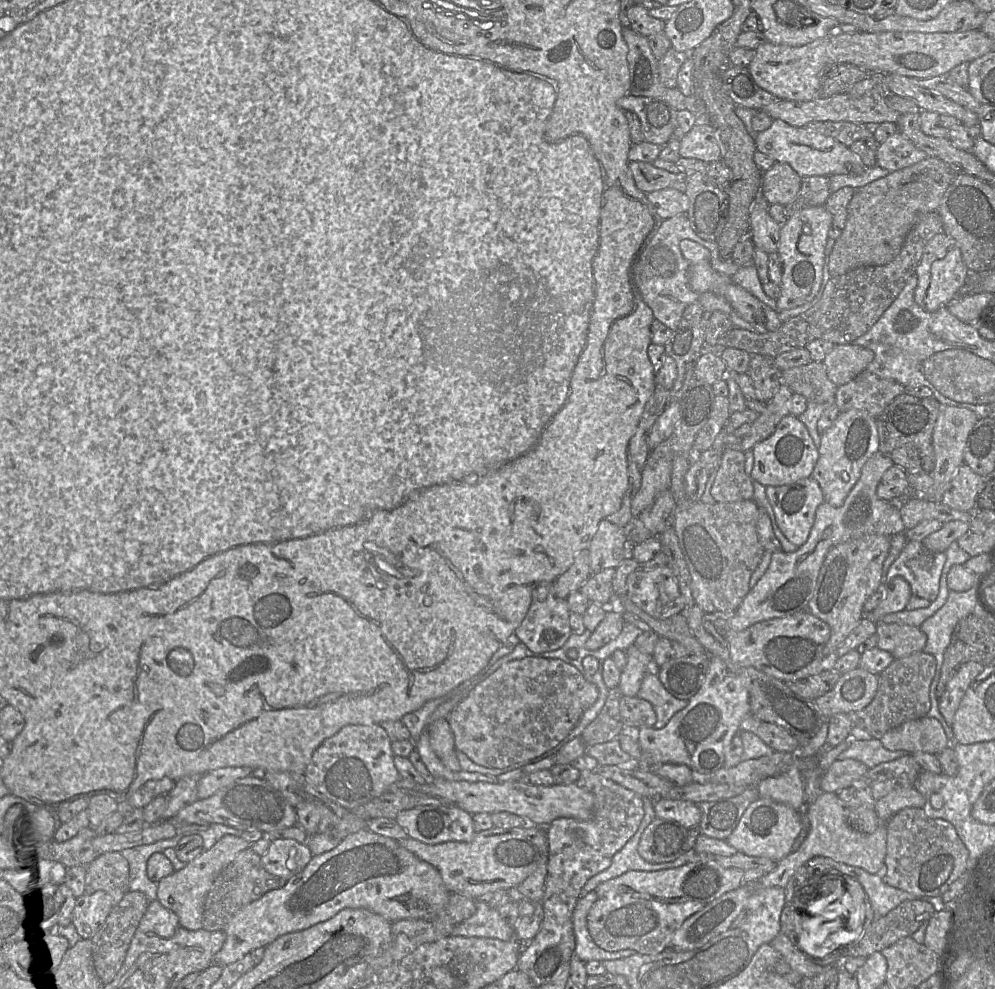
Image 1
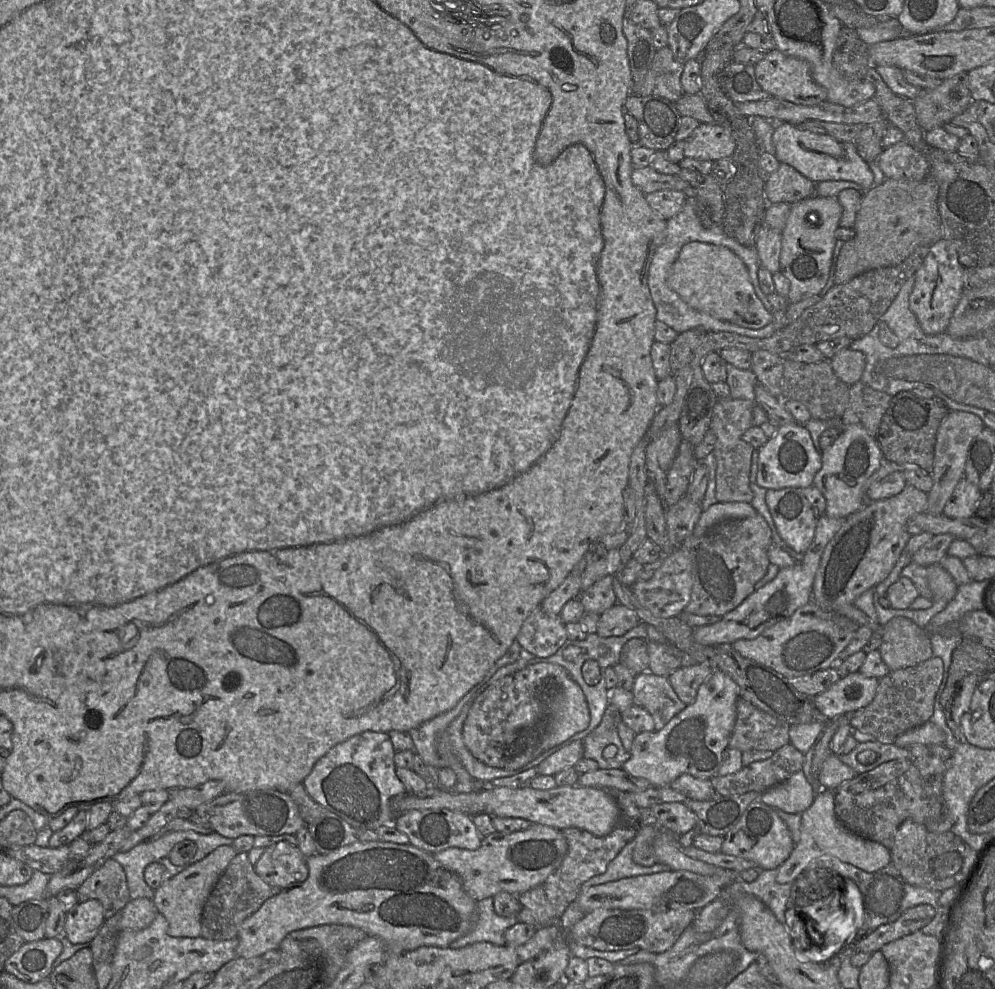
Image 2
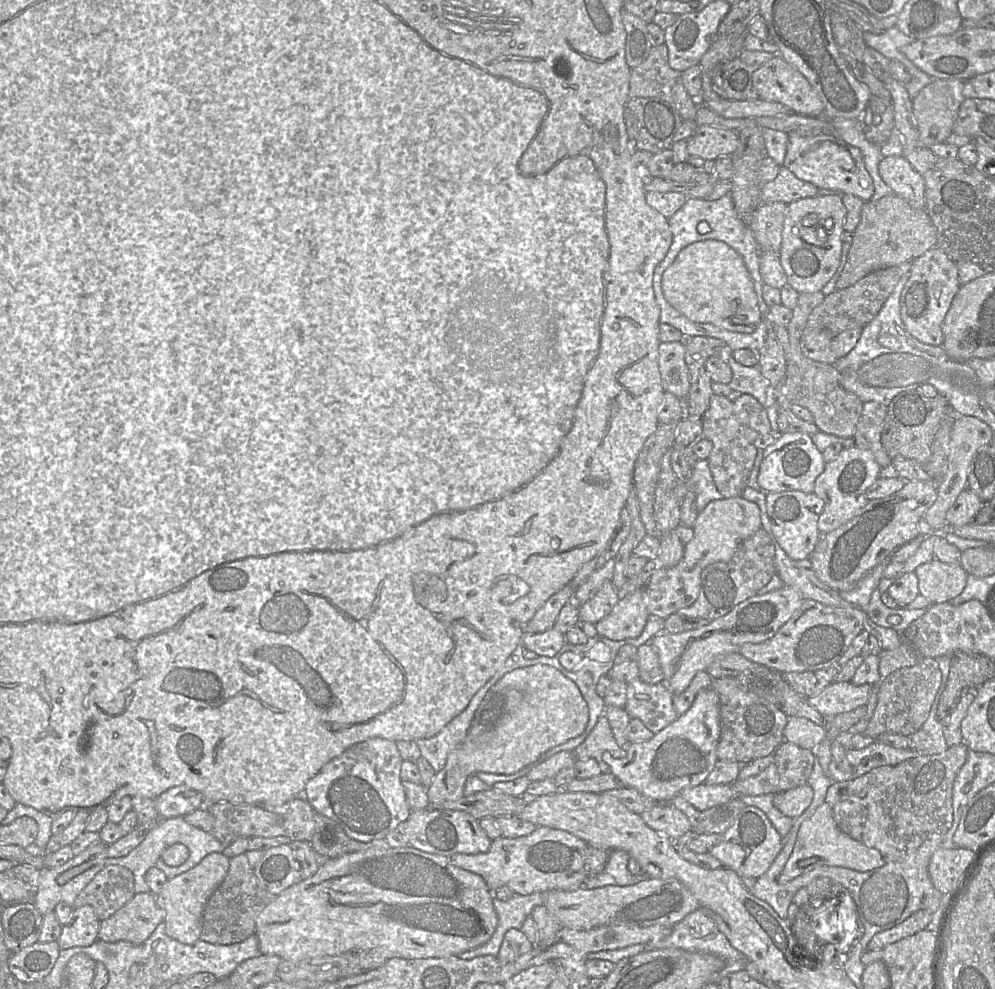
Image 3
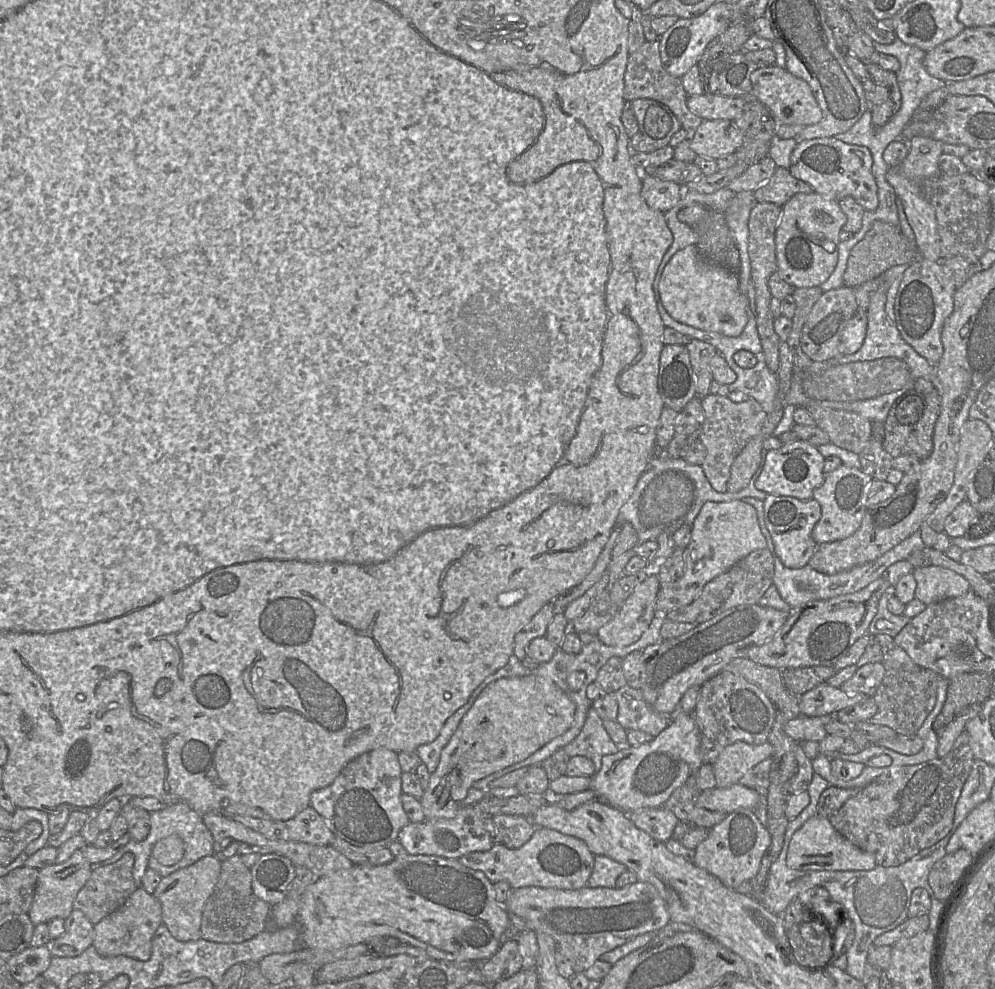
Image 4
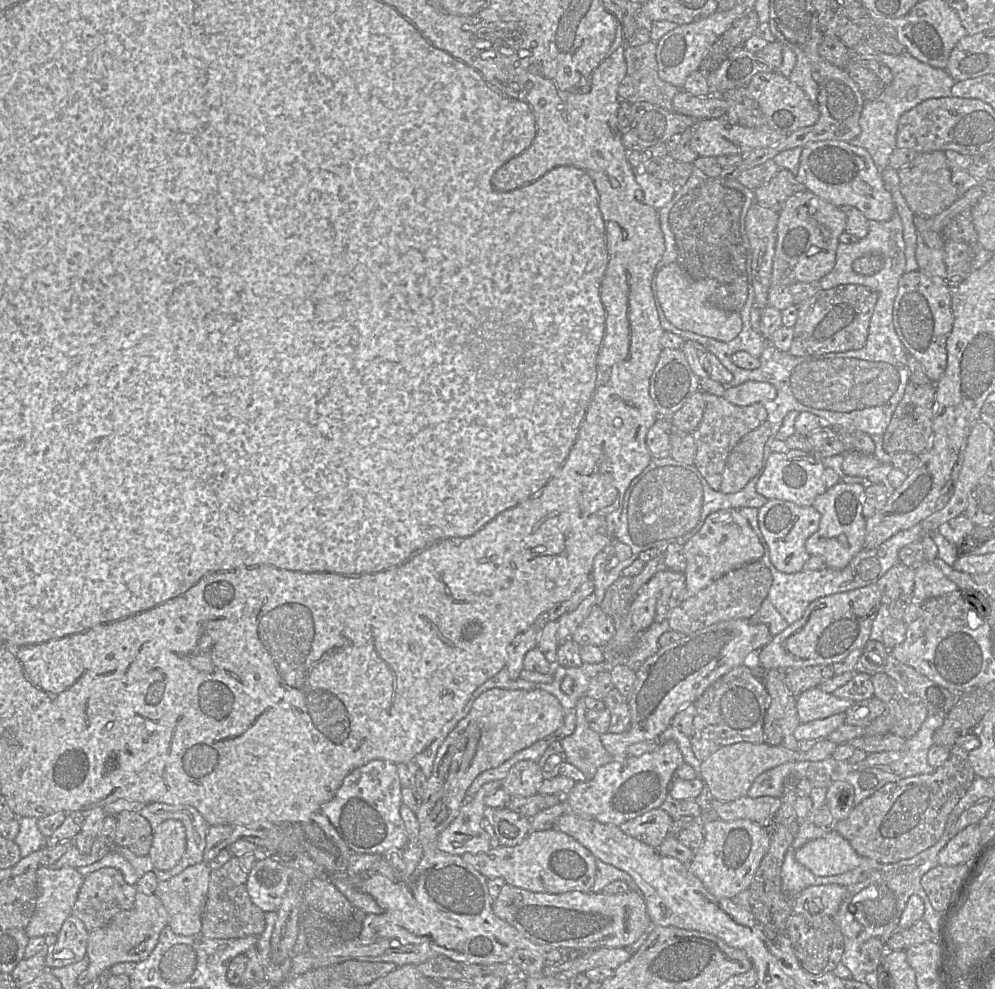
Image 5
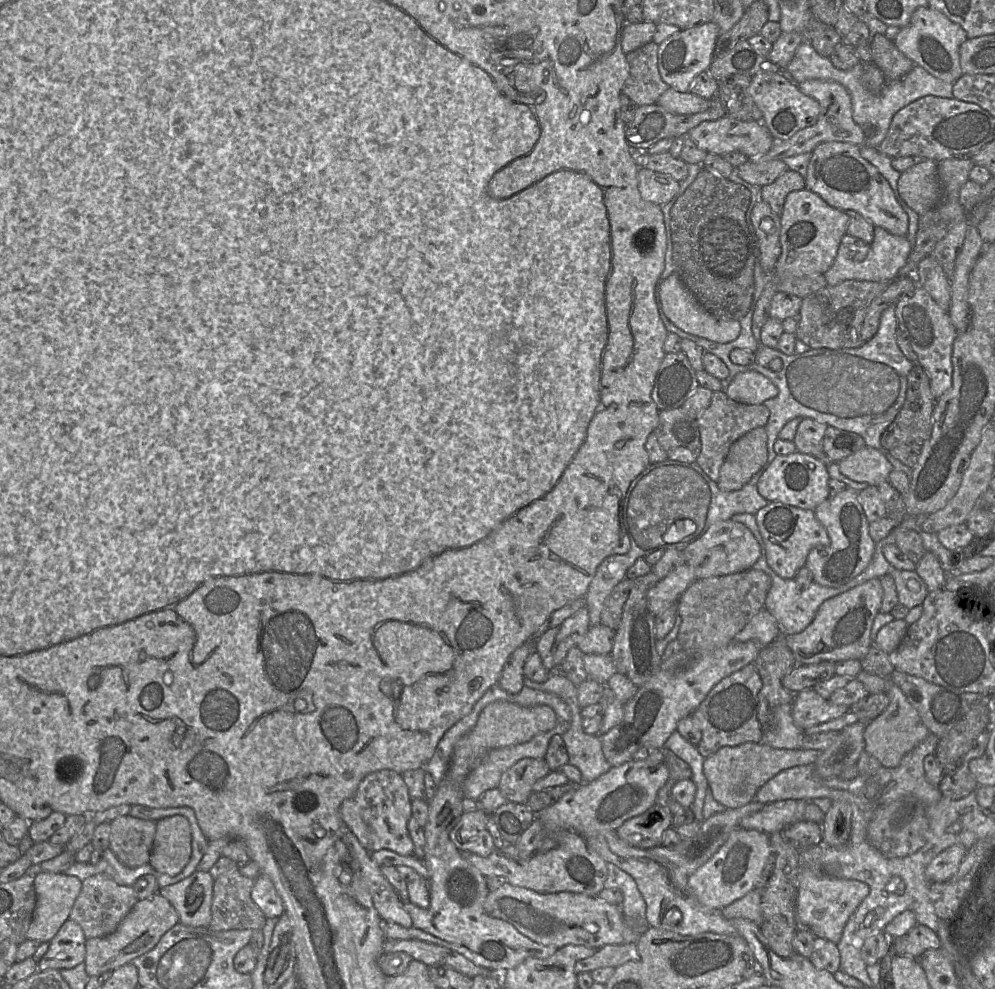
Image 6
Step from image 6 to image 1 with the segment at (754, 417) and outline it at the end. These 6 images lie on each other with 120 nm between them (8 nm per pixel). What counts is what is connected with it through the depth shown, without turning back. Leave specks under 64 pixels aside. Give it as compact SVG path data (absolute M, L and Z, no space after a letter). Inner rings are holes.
M726 449L711 488L716 502L753 500L752 478L745 472L745 452Z

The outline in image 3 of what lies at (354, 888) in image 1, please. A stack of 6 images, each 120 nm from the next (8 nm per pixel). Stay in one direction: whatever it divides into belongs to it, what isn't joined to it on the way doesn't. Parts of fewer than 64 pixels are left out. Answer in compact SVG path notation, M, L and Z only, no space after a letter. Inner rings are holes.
M411 846L387 849L369 849L329 858L310 878L301 880L280 893L266 905L256 920L255 935L259 940L262 955L279 956L282 960L299 963L323 956L337 956L351 952L364 952L371 958L371 969L376 969L392 958L421 959L459 955L467 950L484 945L493 935L498 916L493 905L494 893L478 874L455 866L450 857L421 851Z

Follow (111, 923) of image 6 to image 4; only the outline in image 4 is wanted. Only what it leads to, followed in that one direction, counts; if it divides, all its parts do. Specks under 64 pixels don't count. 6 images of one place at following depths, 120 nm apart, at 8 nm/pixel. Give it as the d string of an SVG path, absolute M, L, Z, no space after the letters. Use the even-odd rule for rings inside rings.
M126 853L113 864L92 868L92 874L76 896L73 908L82 911L89 921L96 925L121 907L138 888L132 874L134 862L134 855Z

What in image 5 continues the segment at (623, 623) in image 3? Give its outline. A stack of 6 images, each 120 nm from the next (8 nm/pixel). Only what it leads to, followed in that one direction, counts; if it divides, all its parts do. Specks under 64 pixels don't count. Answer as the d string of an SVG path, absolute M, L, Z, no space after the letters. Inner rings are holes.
M668 568L657 572L633 597L628 614L638 634L655 622L657 599L662 589L673 580L673 572Z

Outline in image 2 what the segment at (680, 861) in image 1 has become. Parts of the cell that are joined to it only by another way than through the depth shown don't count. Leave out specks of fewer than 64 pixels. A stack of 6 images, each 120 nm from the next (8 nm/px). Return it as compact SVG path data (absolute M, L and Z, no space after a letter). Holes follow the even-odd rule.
M634 839L628 842L619 854L609 863L607 870L598 876L594 876L581 885L581 890L587 890L592 886L617 881L623 878L650 875L665 871L672 871L665 864L656 863L653 866L640 866L632 859Z

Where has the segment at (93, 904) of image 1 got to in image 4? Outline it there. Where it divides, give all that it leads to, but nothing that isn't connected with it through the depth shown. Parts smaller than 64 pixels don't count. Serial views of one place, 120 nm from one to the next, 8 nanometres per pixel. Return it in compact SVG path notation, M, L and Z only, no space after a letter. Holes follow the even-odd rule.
M73 909L64 921L64 932L44 946L49 947L52 957L76 957L92 946L93 939L94 925L82 911Z

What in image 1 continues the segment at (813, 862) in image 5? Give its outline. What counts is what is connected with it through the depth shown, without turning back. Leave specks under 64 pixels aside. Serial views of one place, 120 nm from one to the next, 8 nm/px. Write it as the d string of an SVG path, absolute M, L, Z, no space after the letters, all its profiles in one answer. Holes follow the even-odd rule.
M823 792L815 802L805 805L805 813L810 821L810 831L796 851L792 851L777 863L776 868L765 873L757 882L763 887L785 888L791 876L802 865L814 857L829 857L844 864L859 867L870 874L877 873L887 853L887 827L879 827L867 834L852 828L845 817L845 810L837 793Z

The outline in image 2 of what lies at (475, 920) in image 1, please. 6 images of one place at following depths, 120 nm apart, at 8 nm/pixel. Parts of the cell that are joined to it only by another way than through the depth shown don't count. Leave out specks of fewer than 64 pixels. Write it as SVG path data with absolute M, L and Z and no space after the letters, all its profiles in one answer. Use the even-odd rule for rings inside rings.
M493 897L477 902L477 916L473 928L453 941L449 947L462 948L476 942L489 942L497 946L506 945L505 932L518 922L518 915L499 916L494 909Z

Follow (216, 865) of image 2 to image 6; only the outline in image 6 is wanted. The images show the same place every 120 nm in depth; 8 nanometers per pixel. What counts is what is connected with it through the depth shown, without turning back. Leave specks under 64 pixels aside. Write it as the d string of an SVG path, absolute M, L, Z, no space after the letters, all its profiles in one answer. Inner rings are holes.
M195 871L183 880L160 888L158 893L176 909L179 922L209 927L214 879L208 871Z

